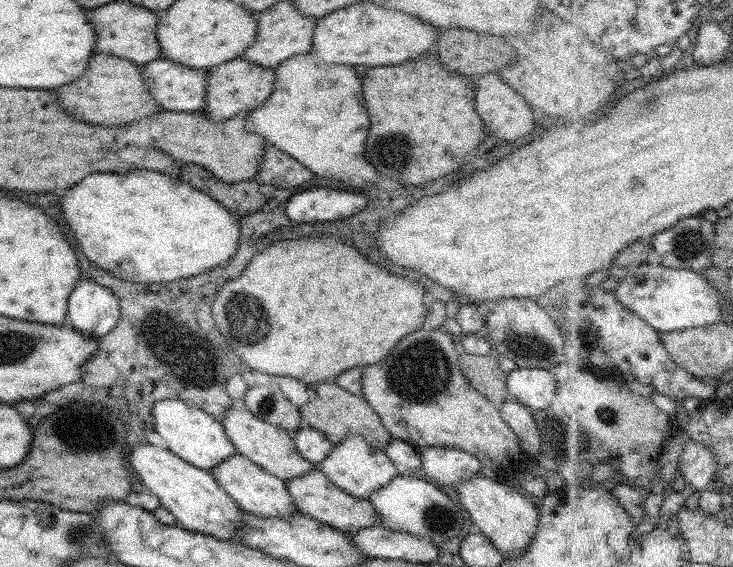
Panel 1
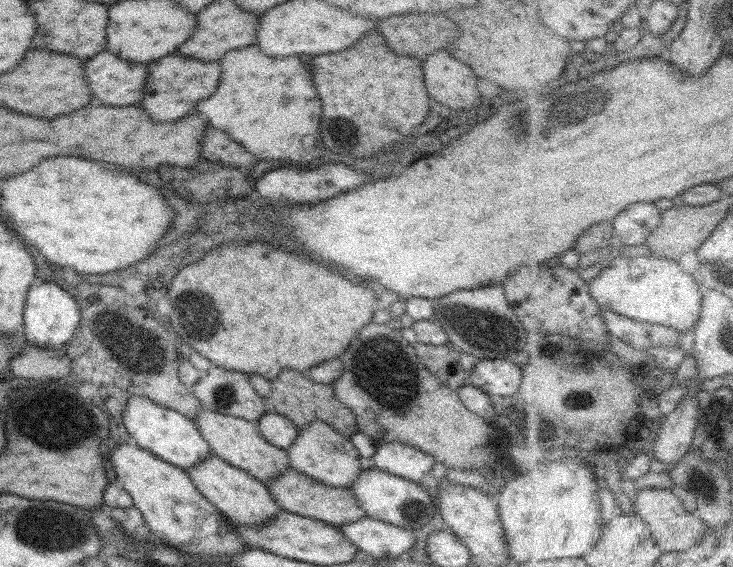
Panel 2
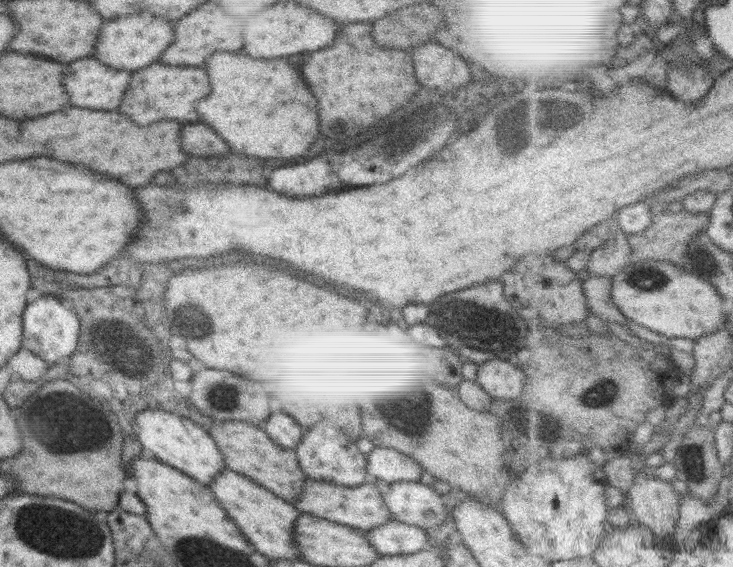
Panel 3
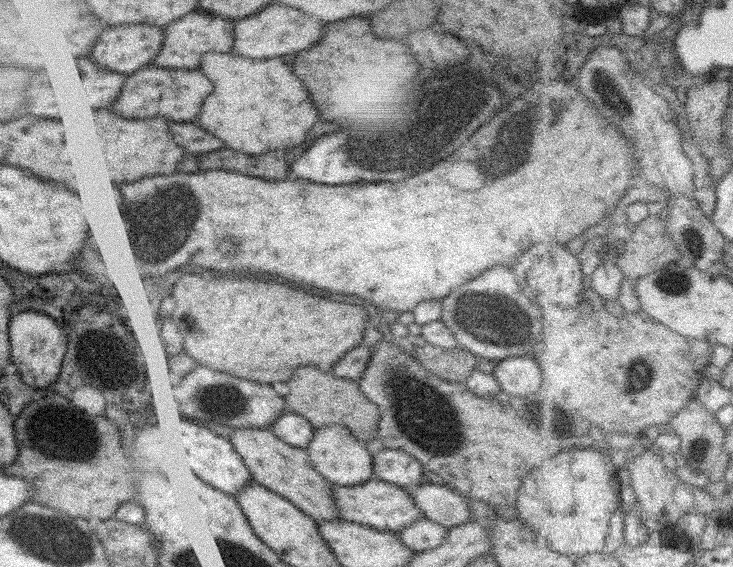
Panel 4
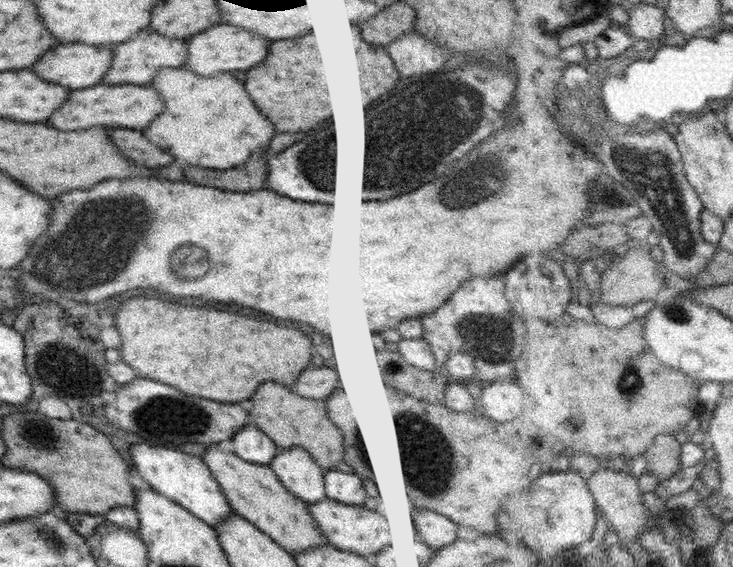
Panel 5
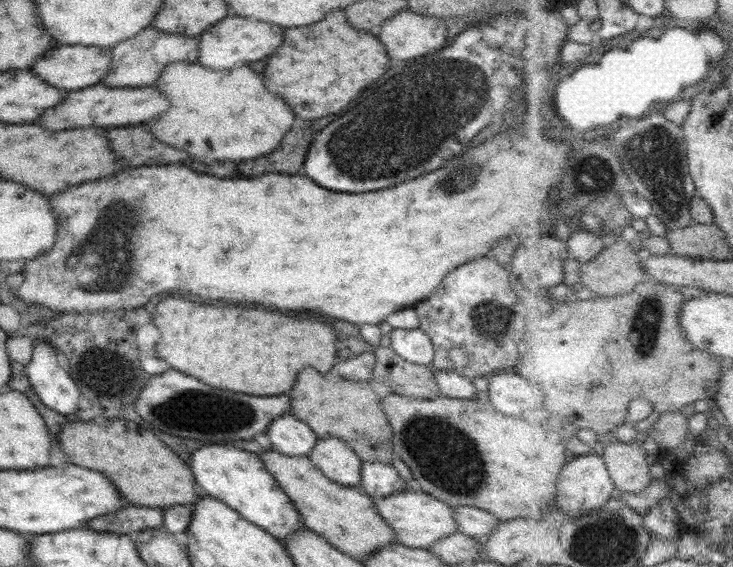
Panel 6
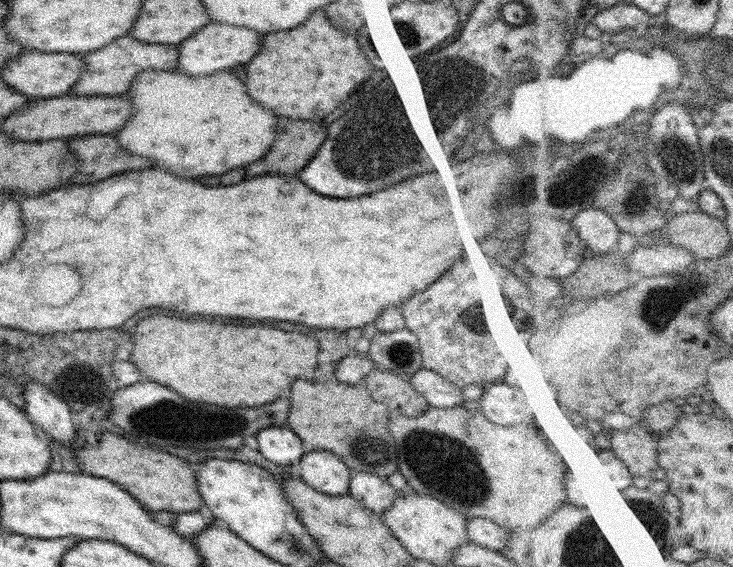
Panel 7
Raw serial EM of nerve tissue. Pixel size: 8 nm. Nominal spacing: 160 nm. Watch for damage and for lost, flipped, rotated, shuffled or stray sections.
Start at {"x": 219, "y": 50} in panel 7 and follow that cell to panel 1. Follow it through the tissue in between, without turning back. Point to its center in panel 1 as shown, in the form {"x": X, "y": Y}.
{"x": 364, "y": 34}

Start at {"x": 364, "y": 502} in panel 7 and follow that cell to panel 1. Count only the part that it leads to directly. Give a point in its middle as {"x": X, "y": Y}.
{"x": 449, "y": 466}

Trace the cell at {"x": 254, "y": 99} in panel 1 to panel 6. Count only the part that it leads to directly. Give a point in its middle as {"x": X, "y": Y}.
{"x": 101, "y": 106}

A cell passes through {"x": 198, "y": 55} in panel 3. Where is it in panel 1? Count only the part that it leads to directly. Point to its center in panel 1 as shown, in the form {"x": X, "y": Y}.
{"x": 282, "y": 32}

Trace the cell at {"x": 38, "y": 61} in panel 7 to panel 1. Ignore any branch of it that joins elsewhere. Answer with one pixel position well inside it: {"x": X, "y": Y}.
{"x": 201, "y": 31}

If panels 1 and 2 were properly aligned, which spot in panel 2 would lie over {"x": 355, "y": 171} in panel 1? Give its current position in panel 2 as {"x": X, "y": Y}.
{"x": 313, "y": 159}

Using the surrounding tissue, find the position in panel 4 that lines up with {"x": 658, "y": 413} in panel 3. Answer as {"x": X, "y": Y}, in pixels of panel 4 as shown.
{"x": 671, "y": 408}

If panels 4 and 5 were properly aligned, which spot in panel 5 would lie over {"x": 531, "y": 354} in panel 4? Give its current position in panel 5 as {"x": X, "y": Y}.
{"x": 513, "y": 374}

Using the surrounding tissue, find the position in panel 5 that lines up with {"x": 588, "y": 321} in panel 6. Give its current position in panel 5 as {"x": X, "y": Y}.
{"x": 584, "y": 339}

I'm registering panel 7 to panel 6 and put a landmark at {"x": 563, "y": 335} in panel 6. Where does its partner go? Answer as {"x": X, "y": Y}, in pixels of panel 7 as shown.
{"x": 570, "y": 332}

